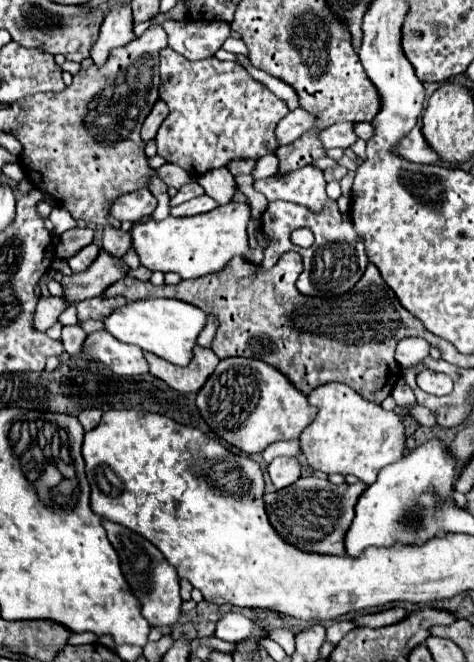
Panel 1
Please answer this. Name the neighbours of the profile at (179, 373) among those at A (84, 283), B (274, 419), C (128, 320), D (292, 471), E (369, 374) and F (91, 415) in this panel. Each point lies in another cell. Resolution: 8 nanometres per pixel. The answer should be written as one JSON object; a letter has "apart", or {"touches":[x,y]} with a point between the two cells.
{"A":"apart","B":{"touches":[207,377]},"C":{"touches":[170,360]},"D":"apart","E":{"touches":[215,353]},"F":"apart"}

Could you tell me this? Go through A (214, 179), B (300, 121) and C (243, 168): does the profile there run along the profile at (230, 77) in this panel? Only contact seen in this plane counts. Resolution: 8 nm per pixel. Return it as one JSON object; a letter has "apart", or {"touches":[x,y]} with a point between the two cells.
{"A":{"touches":[210,170]},"B":{"touches":[275,129]},"C":{"touches":[240,158]}}

